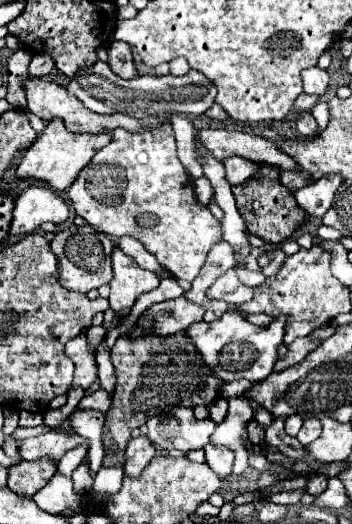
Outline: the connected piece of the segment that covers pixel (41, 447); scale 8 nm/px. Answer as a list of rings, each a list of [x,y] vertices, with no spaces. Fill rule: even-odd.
[[[49,431],[45,435],[29,437],[29,439],[19,439],[17,449],[23,461],[33,461],[41,457],[51,457],[51,459],[61,459],[69,449],[77,447],[87,439],[79,435],[65,435],[61,431]]]

